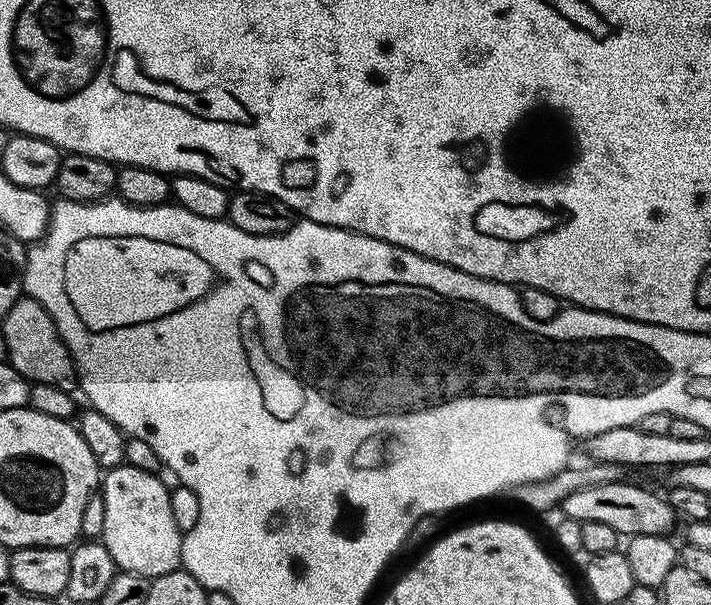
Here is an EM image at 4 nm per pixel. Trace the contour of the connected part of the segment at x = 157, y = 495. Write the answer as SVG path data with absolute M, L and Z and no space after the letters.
M123 463L118 468L109 468L102 476L102 495L104 497L104 531L102 543L110 550L110 558L122 572L133 572L139 576L155 578L167 572L177 571L180 564L180 542L182 528L176 525L176 512L168 497L168 488L154 472L131 468Z

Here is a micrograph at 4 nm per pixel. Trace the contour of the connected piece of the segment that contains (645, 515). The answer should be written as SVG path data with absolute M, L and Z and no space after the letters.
M629 482L614 484L591 484L564 500L562 512L569 520L586 522L603 522L610 526L621 537L627 538L638 534L654 534L663 536L671 533L672 523L678 520L677 513L673 512L663 495L655 496L648 488L639 488Z

